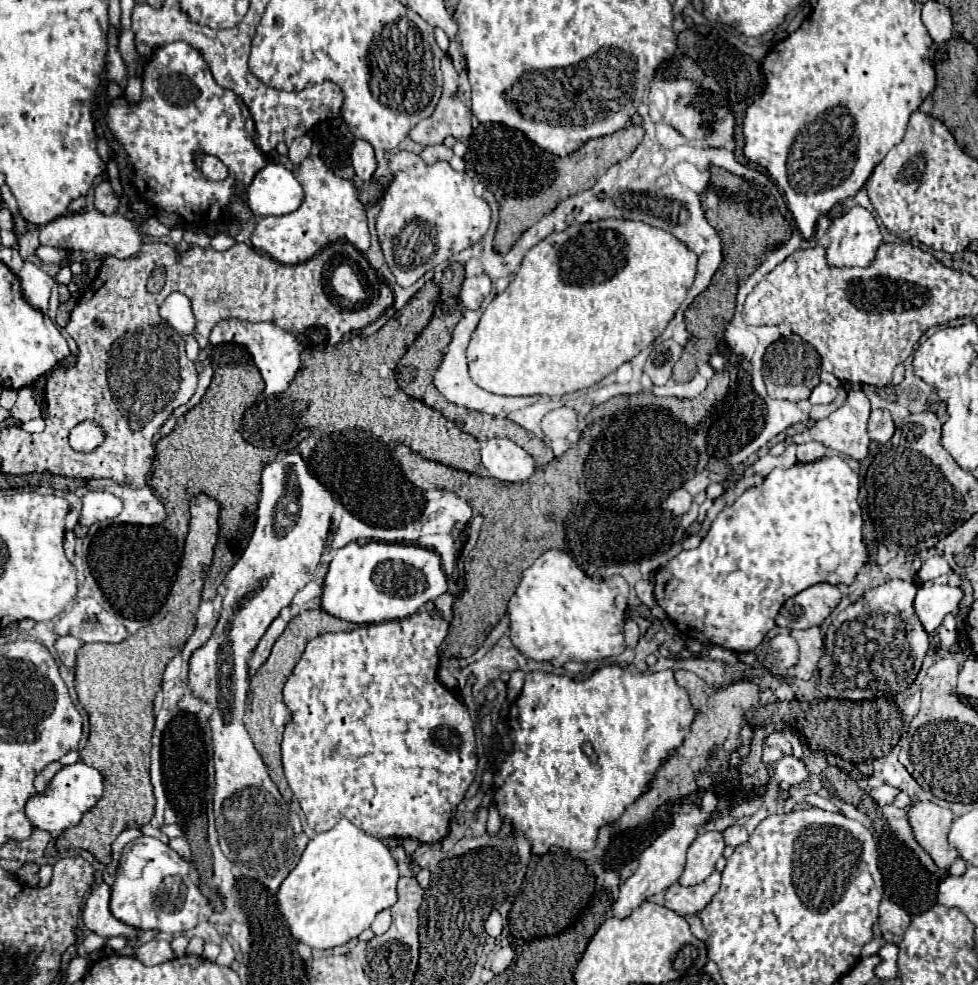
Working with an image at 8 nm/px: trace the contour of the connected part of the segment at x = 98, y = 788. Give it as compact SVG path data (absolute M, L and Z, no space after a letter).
M77 762L73 766L63 766L51 780L45 794L35 794L27 806L25 814L33 822L35 828L47 830L51 836L59 836L67 828L73 828L81 822L83 814L89 812L103 794L103 776L97 768L87 766L83 762Z

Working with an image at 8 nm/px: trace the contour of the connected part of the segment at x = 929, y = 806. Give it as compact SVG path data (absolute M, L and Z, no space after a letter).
M915 802L909 808L909 822L917 842L933 858L939 868L949 868L959 852L949 846L947 834L953 824L953 812L933 802Z

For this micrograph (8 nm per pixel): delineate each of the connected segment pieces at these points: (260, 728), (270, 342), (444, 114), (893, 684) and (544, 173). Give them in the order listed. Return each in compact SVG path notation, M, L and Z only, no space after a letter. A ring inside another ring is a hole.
M307 610L309 614L299 614L295 616L285 632L279 636L279 640L275 642L273 650L271 650L271 656L267 658L267 662L257 670L257 676L251 680L251 686L249 686L249 694L251 698L247 698L247 708L245 708L245 728L257 748L257 752L261 754L265 766L269 768L269 776L271 780L277 784L281 796L289 802L293 792L289 790L287 786L287 780L285 780L285 774L283 774L283 764L281 764L281 740L283 740L283 730L285 730L285 724L289 722L289 708L285 706L283 702L283 686L285 686L285 680L291 676L291 670L293 666L297 664L297 660L301 658L301 652L305 650L305 644L325 632L351 632L357 628L357 624L351 624L351 622L345 622L345 620L337 620L321 610Z
M239 318L221 320L213 328L213 332L209 336L209 344L219 346L219 344L227 344L227 342L247 348L247 352L253 356L253 362L265 380L263 396L275 396L275 394L285 392L301 368L301 352L303 352L301 340L297 338L297 334L287 332L285 328L279 328L277 324L249 322L249 320L239 320Z
M449 56L441 58L443 72L443 94L435 112L411 128L409 138L423 146L441 144L447 136L467 138L471 134L471 112L457 98L457 72Z
M891 580L865 592L833 620L825 636L827 652L819 664L821 696L839 700L891 698L915 680L929 648L927 632L913 608L915 594L915 582Z
M479 124L473 130L471 140L469 140L469 160L473 162L473 172L477 174L477 178L497 198L499 226L497 226L497 234L495 234L495 250L499 254L505 254L505 252L509 252L509 248L513 248L513 244L517 244L517 240L521 238L521 232L529 230L533 224L537 224L537 220L541 220L541 216L549 214L557 206L559 186L563 186L563 164L565 164L565 160L555 158L553 154L537 148L537 144L527 140L523 132L507 128L503 124Z

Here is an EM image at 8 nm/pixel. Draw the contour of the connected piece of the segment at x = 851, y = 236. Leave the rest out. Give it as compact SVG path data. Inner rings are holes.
M853 206L847 214L839 216L829 228L829 248L827 260L831 266L869 266L875 258L877 248L881 246L881 230L873 218L873 214L861 206Z

